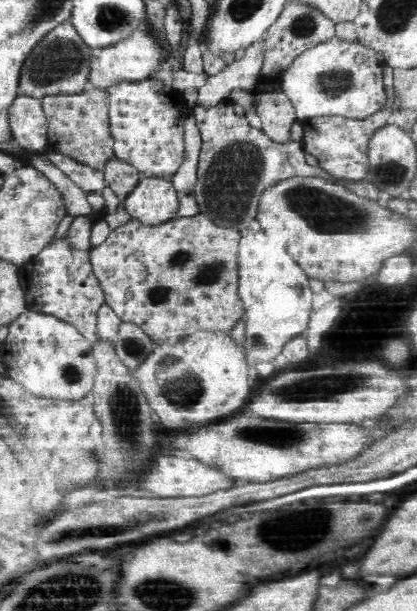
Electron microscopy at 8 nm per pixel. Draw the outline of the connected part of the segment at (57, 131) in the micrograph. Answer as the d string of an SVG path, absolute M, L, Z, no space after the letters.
M90 89L75 94L56 94L41 98L45 117L48 118L48 147L69 155L77 162L94 170L105 170L107 162L114 156L113 137L109 129L110 94L105 89Z

